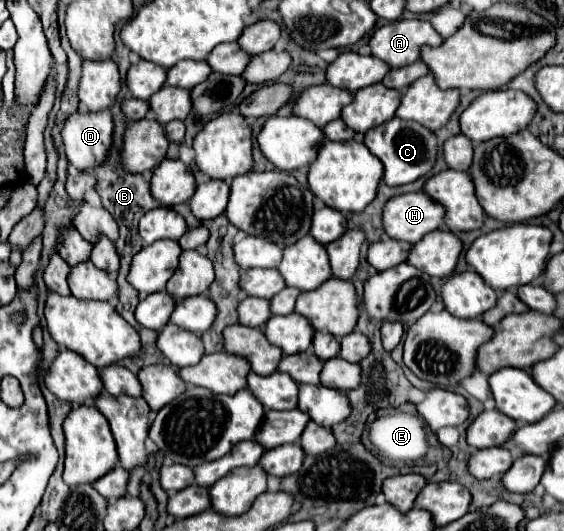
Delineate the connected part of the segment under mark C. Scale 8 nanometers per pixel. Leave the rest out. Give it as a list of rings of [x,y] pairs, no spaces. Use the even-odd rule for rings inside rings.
[[[392,118],[372,130],[366,132],[364,136],[364,144],[370,148],[370,152],[374,156],[378,156],[384,164],[384,182],[388,186],[400,186],[400,184],[408,184],[414,182],[422,176],[426,176],[434,164],[436,164],[436,156],[438,156],[438,140],[436,134],[432,130],[428,130],[426,126],[420,126],[418,122],[410,122],[410,120],[402,120],[402,118]]]

